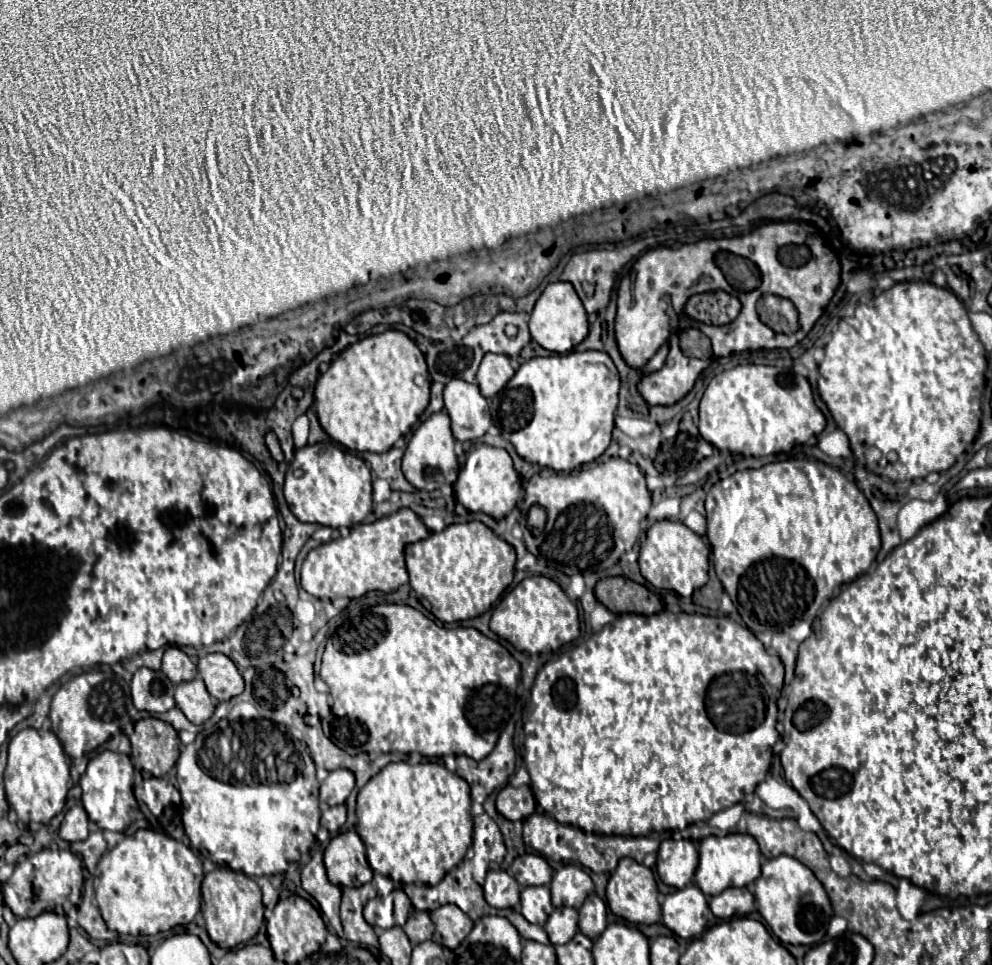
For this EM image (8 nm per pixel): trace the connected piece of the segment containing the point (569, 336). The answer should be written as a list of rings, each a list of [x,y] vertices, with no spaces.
[[[556,281],[544,289],[530,313],[530,335],[538,345],[552,353],[568,353],[588,335],[588,319],[584,305],[570,283]]]

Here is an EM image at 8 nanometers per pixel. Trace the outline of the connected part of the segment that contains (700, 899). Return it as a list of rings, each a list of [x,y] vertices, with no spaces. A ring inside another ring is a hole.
[[[684,887],[668,893],[662,903],[664,925],[682,939],[692,939],[706,929],[712,917],[708,899],[698,887]]]

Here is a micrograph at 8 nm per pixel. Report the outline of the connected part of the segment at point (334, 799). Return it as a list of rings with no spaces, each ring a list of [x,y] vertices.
[[[334,769],[320,785],[320,801],[328,805],[342,805],[354,789],[354,775],[348,769]]]

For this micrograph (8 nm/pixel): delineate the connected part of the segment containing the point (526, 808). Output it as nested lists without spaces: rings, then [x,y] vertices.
[[[506,785],[496,797],[496,809],[510,821],[520,821],[536,809],[536,799],[528,785]]]

